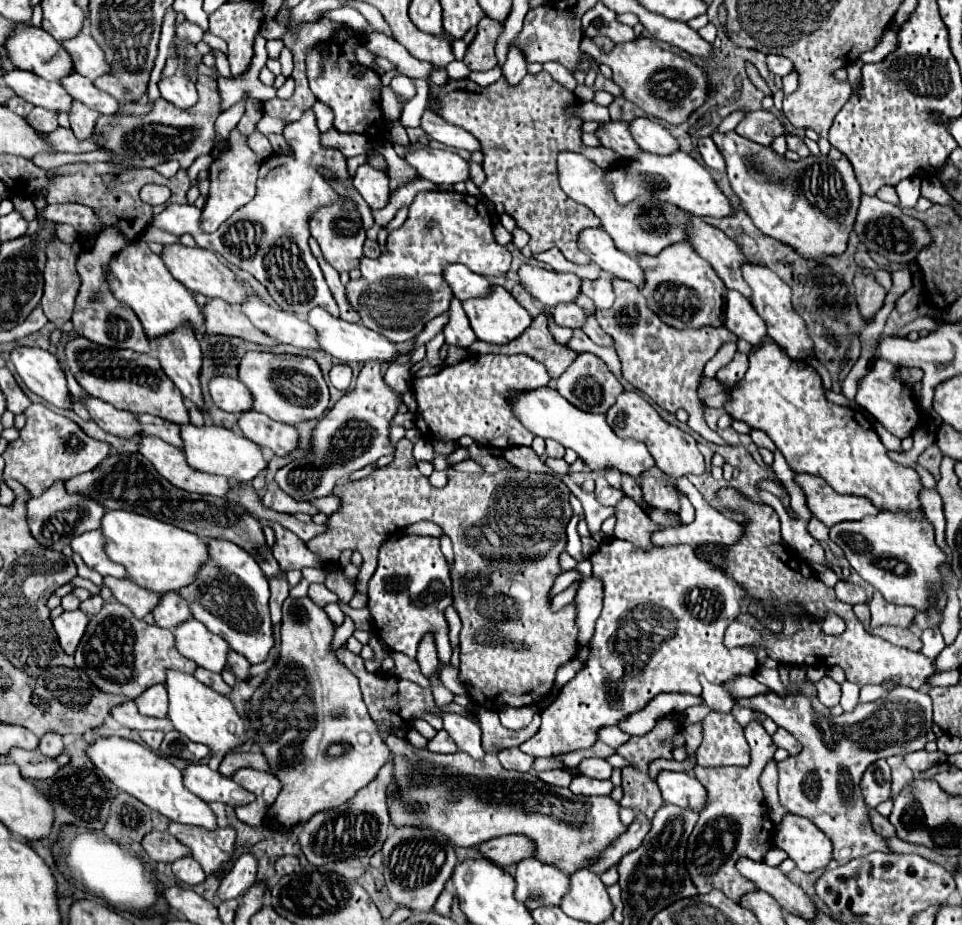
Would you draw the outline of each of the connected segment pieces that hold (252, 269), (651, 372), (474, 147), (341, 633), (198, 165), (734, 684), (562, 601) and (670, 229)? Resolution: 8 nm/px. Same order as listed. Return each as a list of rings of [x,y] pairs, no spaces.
[[[311,109],[305,111],[299,121],[289,123],[283,137],[291,145],[293,155],[269,157],[259,169],[257,195],[253,197],[253,201],[237,209],[215,233],[201,231],[202,210],[195,205],[171,203],[153,219],[151,225],[173,235],[193,235],[199,247],[215,251],[223,255],[231,265],[237,265],[243,271],[251,273],[261,285],[267,287],[269,295],[283,311],[293,311],[297,317],[305,319],[313,307],[323,307],[333,317],[339,317],[339,307],[327,283],[323,281],[319,263],[315,261],[307,245],[307,217],[313,213],[313,209],[319,209],[319,205],[329,205],[331,201],[343,201],[349,209],[355,209],[355,205],[339,197],[315,169],[317,165],[331,167],[331,171],[337,175],[337,181],[345,183],[349,181],[347,159],[337,149],[321,147],[321,133],[315,125],[315,115]]]
[[[615,279],[613,287],[615,287],[617,299],[615,299],[611,309],[597,311],[597,321],[599,321],[601,329],[613,339],[613,347],[615,347],[615,351],[619,355],[619,361],[621,361],[623,379],[629,381],[631,385],[635,385],[645,395],[649,395],[659,407],[663,407],[669,413],[675,413],[679,407],[683,407],[689,413],[689,427],[701,435],[703,439],[707,439],[715,445],[729,445],[718,432],[711,431],[707,427],[705,419],[703,419],[703,405],[701,405],[701,399],[697,397],[697,385],[699,385],[699,379],[703,375],[705,363],[717,353],[717,349],[725,341],[737,341],[737,337],[731,331],[727,331],[725,327],[719,327],[719,329],[715,329],[715,327],[703,327],[703,329],[675,329],[675,327],[669,327],[645,305],[645,297],[639,293],[639,289],[635,289],[635,285],[631,285],[629,281]]]
[[[425,111],[423,119],[421,119],[421,129],[433,137],[435,141],[447,145],[447,147],[455,147],[455,149],[467,149],[467,151],[481,151],[481,143],[465,129],[447,123],[443,117],[439,117],[433,111]]]
[[[345,616],[345,620],[335,632],[332,641],[332,649],[335,652],[338,648],[346,643],[346,640],[353,635],[355,631],[355,624],[349,616]]]
[[[205,155],[205,157],[195,159],[193,167],[187,171],[187,173],[189,173],[189,179],[191,179],[191,181],[195,181],[195,179],[197,179],[197,175],[199,175],[201,171],[207,171],[207,169],[209,169],[211,161],[213,161],[213,157],[211,157],[211,155]]]
[[[737,677],[735,681],[725,683],[725,689],[729,689],[735,697],[753,697],[757,695],[757,689],[763,689],[763,685],[753,677]]]
[[[573,582],[566,590],[557,594],[551,602],[551,609],[553,611],[558,611],[562,609],[565,605],[574,601],[577,591],[579,589],[578,582]]]
[[[559,153],[557,165],[559,165],[561,189],[573,201],[589,207],[601,219],[601,225],[609,233],[609,237],[613,239],[615,247],[619,251],[627,253],[629,257],[633,257],[633,259],[637,259],[639,255],[653,255],[655,257],[665,247],[689,239],[687,229],[691,225],[691,219],[687,217],[689,215],[687,211],[673,207],[671,203],[661,203],[661,201],[653,201],[653,199],[631,201],[627,205],[617,203],[609,185],[603,181],[605,171],[579,153]]]

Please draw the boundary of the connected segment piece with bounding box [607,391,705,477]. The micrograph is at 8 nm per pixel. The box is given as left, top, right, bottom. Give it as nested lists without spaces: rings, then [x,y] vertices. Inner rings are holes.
[[[621,393],[615,401],[615,405],[607,411],[609,413],[609,425],[613,427],[613,431],[619,437],[631,437],[631,439],[639,439],[647,445],[649,453],[653,455],[657,467],[669,475],[669,477],[685,477],[685,475],[701,475],[705,471],[705,461],[703,455],[697,449],[695,439],[681,431],[679,427],[673,427],[669,423],[665,423],[659,413],[637,393]]]

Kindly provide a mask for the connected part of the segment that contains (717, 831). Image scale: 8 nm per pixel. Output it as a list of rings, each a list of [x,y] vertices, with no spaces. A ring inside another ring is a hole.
[[[751,721],[745,727],[745,738],[751,752],[749,767],[699,767],[695,765],[695,777],[707,789],[707,809],[699,817],[691,837],[689,837],[689,851],[687,851],[687,869],[691,871],[691,879],[699,893],[709,893],[713,889],[723,891],[735,903],[741,901],[743,895],[757,891],[755,883],[739,875],[735,863],[741,857],[753,861],[765,861],[765,853],[761,851],[763,841],[763,821],[765,825],[773,825],[767,815],[767,805],[763,791],[759,789],[759,773],[763,765],[773,759],[775,745],[771,745],[771,737],[763,729],[759,721]]]

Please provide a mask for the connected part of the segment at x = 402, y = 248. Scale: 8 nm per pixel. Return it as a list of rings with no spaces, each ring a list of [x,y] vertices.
[[[421,191],[409,205],[407,221],[399,229],[389,233],[385,247],[387,251],[381,253],[377,259],[367,259],[367,257],[361,259],[359,263],[361,279],[367,285],[347,283],[345,295],[349,305],[361,315],[361,323],[365,327],[373,329],[375,333],[395,343],[415,339],[431,319],[435,319],[437,315],[449,309],[453,293],[449,291],[447,281],[443,279],[443,271],[447,265],[463,263],[473,273],[487,275],[487,277],[505,275],[511,265],[511,253],[503,245],[495,243],[493,239],[493,225],[487,207],[479,199],[457,191]]]

